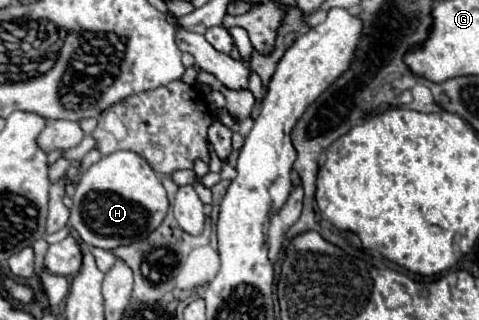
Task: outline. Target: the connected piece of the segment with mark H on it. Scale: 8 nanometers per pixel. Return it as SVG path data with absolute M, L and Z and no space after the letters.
M115 151L93 163L83 173L71 199L73 207L65 229L69 233L77 231L79 237L91 247L109 251L147 237L147 233L161 225L169 209L167 193L155 171L133 151Z

